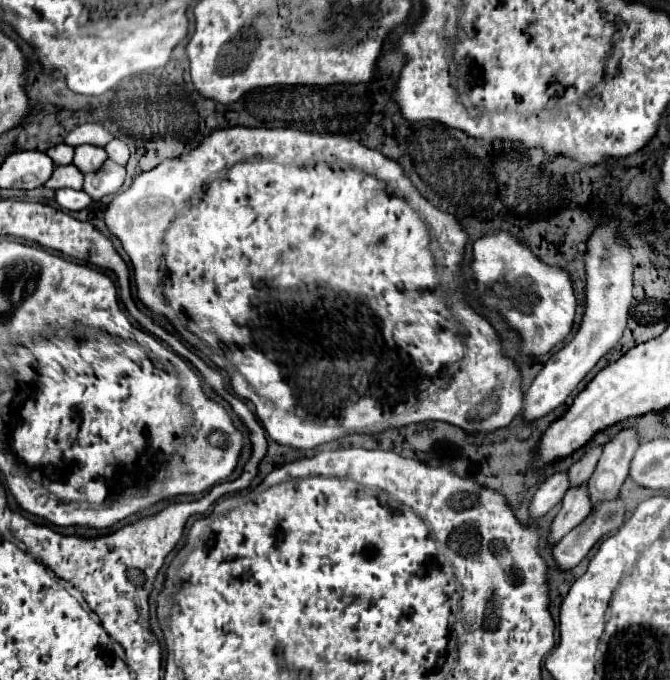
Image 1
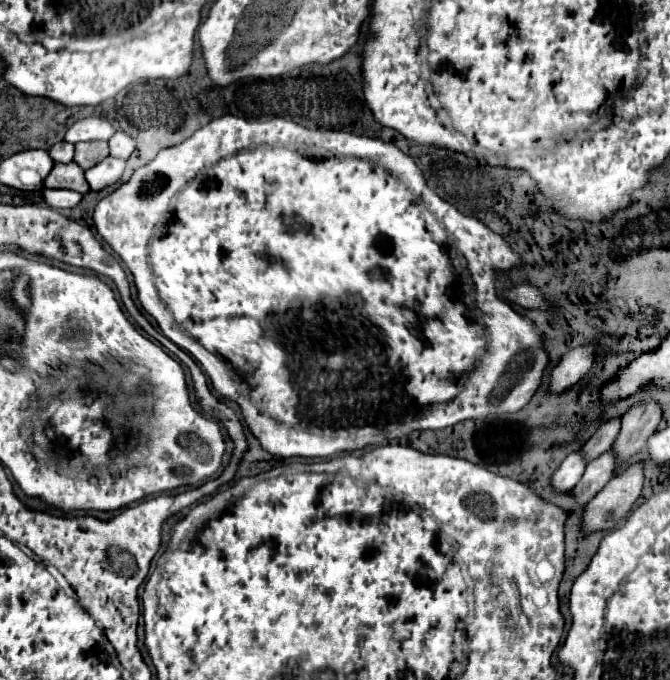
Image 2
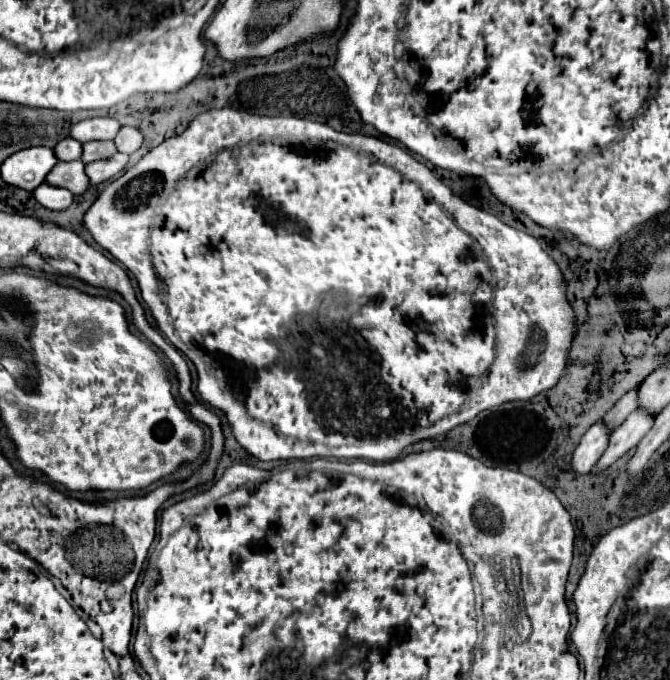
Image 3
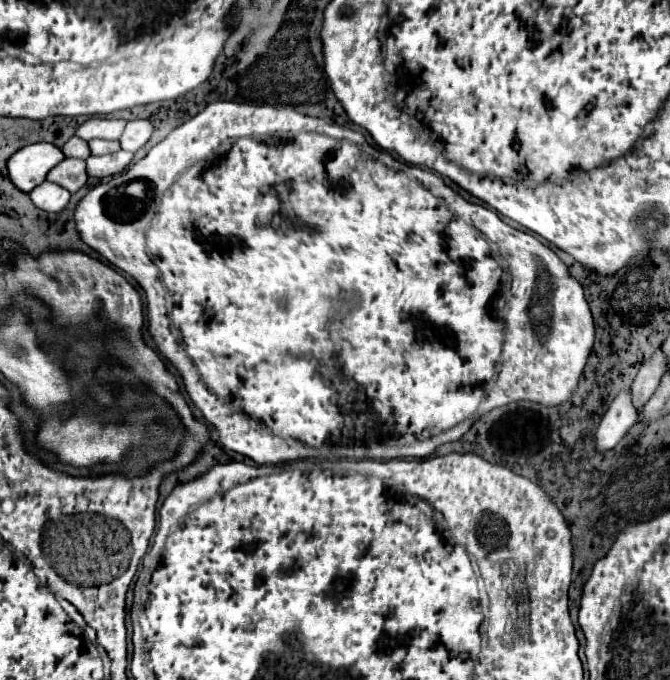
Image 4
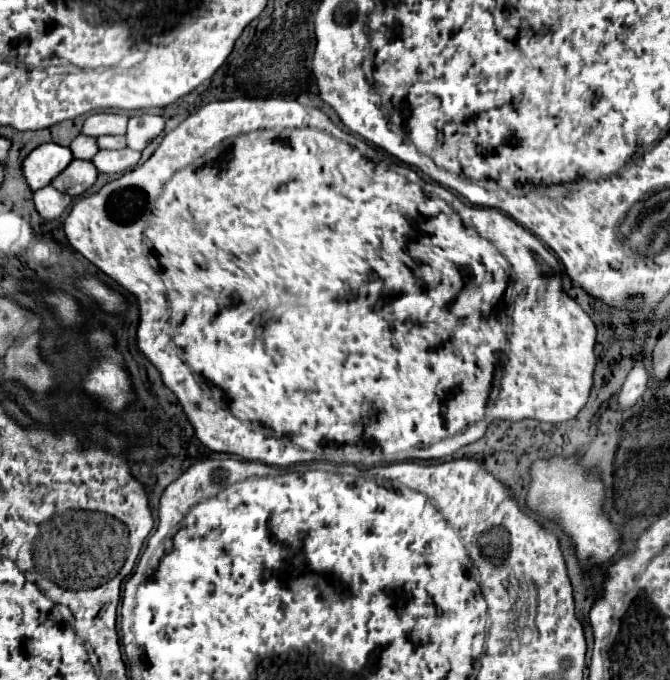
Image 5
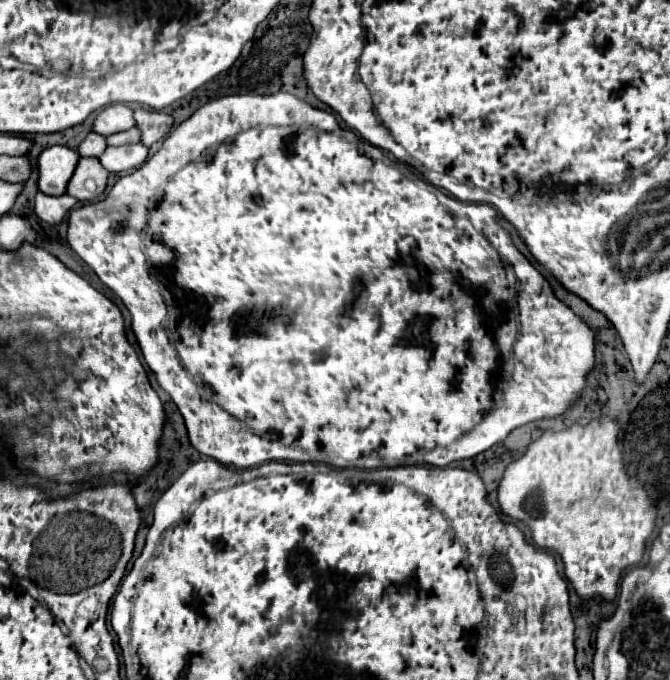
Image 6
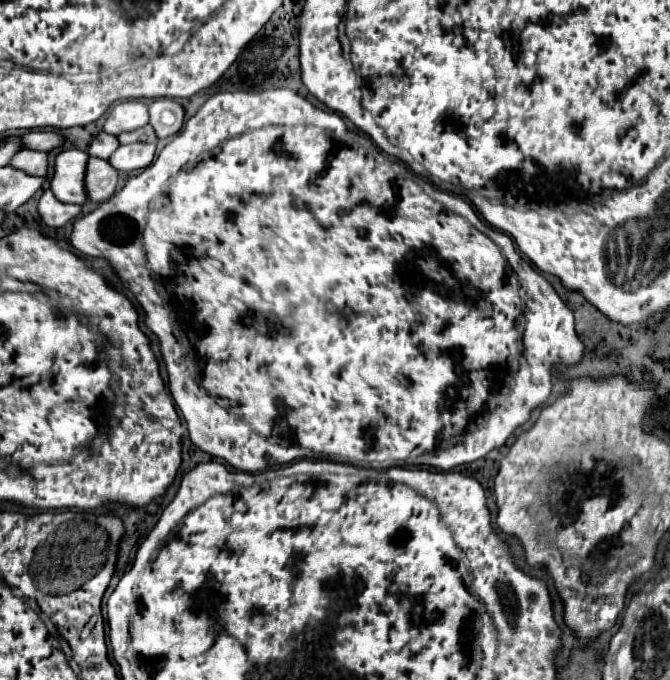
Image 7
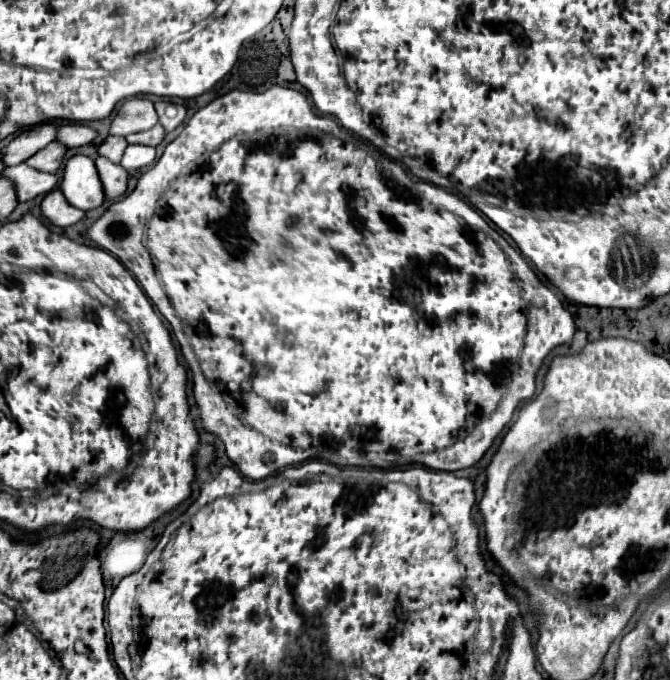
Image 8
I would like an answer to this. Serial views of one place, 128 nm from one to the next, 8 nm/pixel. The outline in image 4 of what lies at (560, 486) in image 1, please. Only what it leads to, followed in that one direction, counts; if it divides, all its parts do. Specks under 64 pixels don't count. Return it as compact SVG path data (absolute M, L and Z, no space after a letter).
M622 390L608 406L596 430L598 450L614 448L622 440L622 436L628 432L628 428L636 422L636 418L638 418L638 410L636 406L632 406L630 390Z

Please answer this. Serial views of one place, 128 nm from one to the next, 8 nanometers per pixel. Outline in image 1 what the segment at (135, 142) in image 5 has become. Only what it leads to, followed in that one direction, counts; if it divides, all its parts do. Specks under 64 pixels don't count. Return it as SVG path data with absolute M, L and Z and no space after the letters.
M114 138L106 144L106 152L108 152L108 158L112 158L114 162L120 162L122 166L128 162L130 158L130 150L128 150L128 144L120 138Z

